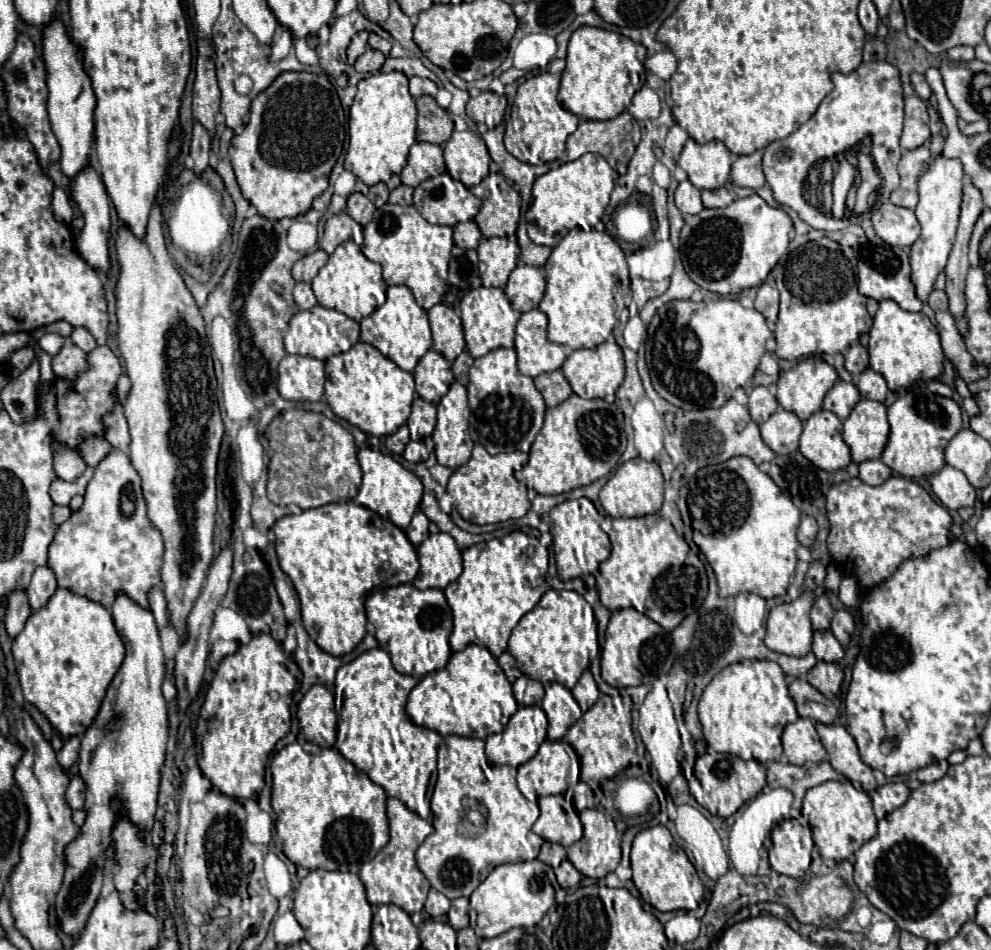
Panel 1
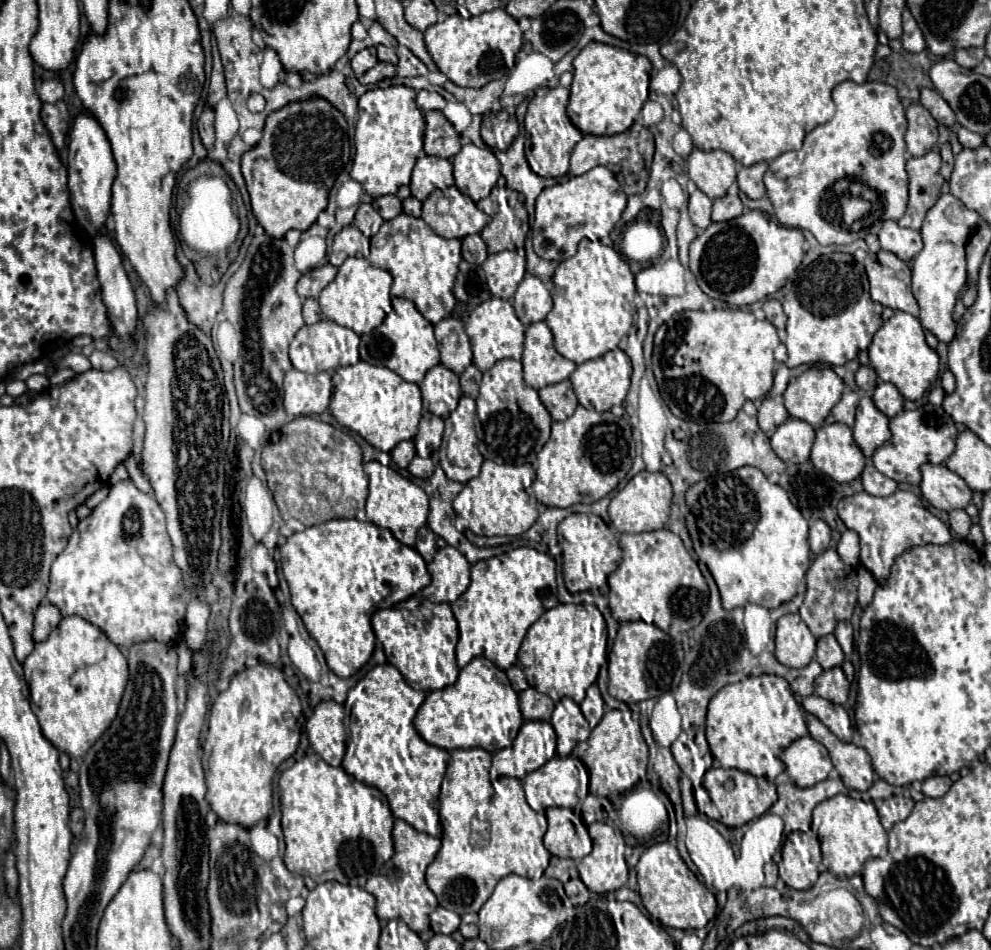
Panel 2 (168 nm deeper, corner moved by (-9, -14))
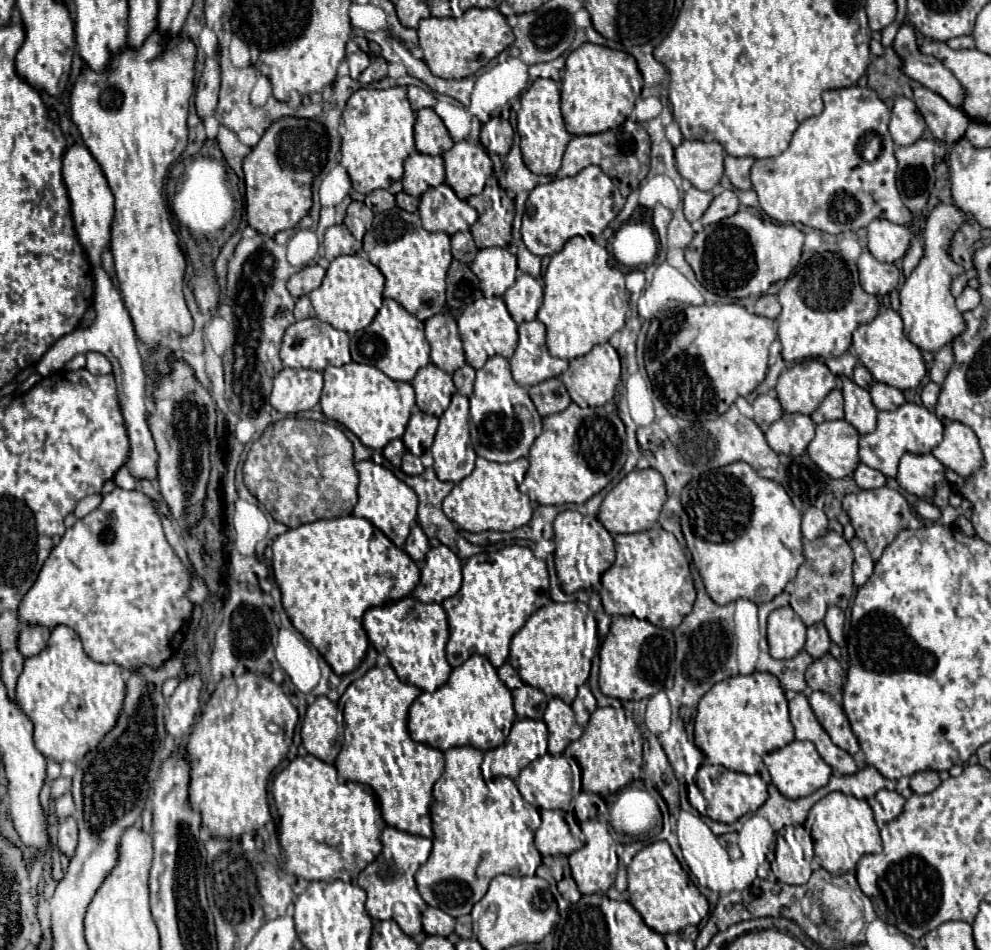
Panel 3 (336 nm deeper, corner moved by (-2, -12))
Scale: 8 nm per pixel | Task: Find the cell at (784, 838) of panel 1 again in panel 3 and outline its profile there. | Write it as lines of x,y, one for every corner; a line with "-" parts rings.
784,827
777,834
771,871
780,883
804,885
813,873
810,867
813,857
813,840
810,833
804,827

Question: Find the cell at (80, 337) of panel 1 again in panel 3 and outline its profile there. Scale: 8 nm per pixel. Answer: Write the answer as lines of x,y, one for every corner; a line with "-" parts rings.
86,353
86,369
94,375
108,375
112,373
110,361
102,353

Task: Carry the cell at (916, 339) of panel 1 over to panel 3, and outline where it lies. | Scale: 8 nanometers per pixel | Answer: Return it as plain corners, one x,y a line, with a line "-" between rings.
886,309
886,311
878,313
872,323
860,325
860,329
856,329
856,333
854,333
852,347
856,349
856,355
862,361
862,365
874,375
876,381
892,385
900,391
916,389
926,375
926,363
922,359
922,353
904,335
902,317
894,309

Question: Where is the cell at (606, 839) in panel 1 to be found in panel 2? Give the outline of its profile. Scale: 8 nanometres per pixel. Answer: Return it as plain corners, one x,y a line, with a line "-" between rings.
591,823
589,825
589,835
593,839
593,851
581,859
581,863
577,865
579,867
579,875
581,875
581,881
587,885
589,891
595,891
595,893
611,893
619,887
623,887
627,883
627,863
625,863
625,841
623,837
613,829
609,827
607,823

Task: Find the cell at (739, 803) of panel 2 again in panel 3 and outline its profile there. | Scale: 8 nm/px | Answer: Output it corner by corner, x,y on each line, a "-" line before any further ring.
704,763
696,773
696,785
708,803
708,817
720,823
734,823
742,815
754,813
768,799
768,785
758,775
728,771
722,765

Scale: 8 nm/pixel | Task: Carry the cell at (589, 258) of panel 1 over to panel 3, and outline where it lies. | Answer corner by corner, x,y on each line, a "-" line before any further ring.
572,237
564,249
552,257
544,273
544,303
538,311
538,319
546,325
546,345
550,355
572,361
584,357
594,345
608,343
608,339
624,327
628,305
630,299
624,287
624,273
614,265
610,253
590,237

